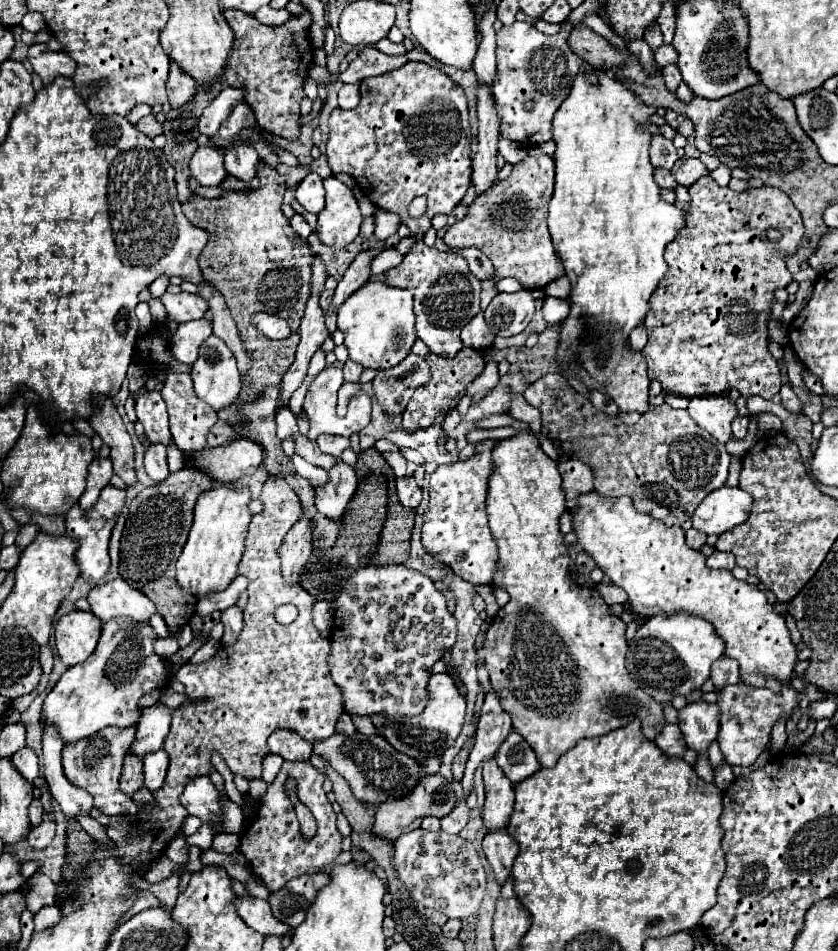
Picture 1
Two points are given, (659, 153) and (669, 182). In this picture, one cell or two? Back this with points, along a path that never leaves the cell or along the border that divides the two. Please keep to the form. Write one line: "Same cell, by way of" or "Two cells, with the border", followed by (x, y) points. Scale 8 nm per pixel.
Two cells, with the border (653, 167), (667, 168), (668, 170), (671, 170)

